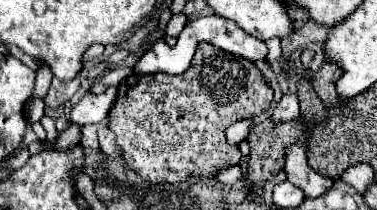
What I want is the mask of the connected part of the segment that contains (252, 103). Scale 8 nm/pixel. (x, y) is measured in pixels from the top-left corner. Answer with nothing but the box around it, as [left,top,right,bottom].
[108,43,272,183]

